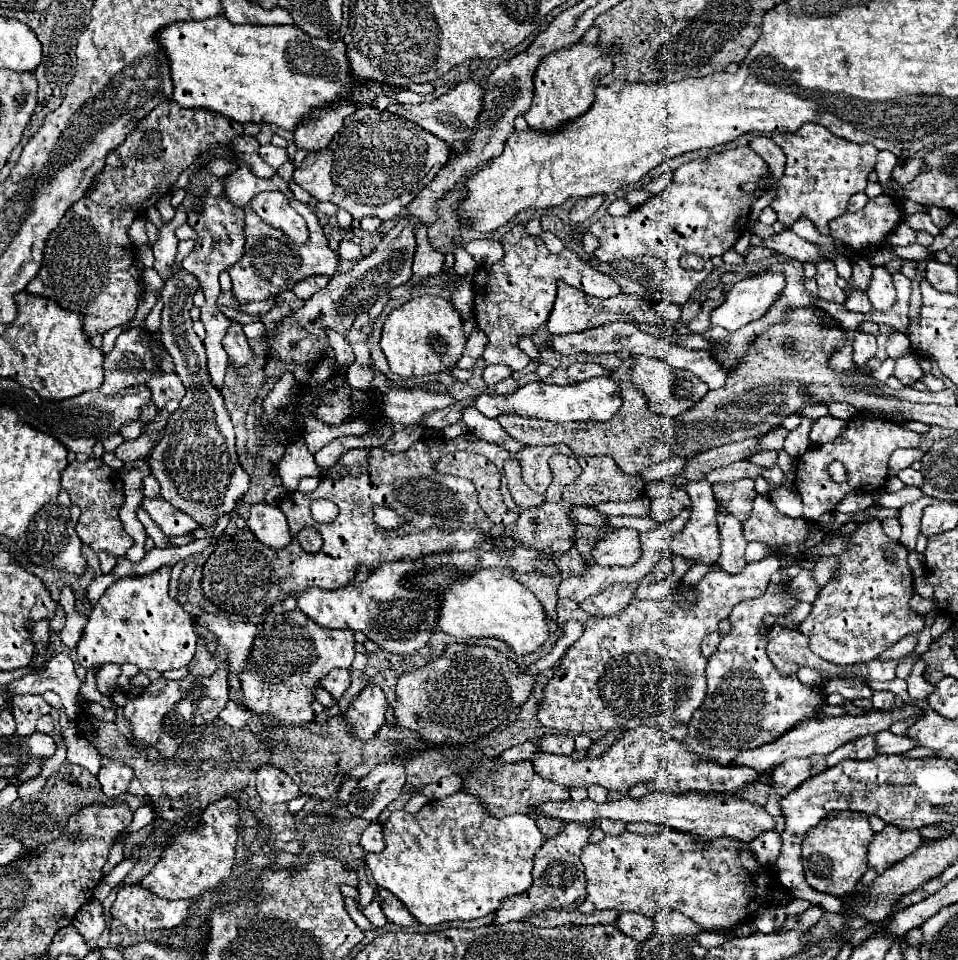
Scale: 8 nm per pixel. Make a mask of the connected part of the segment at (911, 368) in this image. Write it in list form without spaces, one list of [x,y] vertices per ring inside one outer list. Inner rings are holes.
[[[903,354],[899,360],[897,360],[897,366],[895,366],[895,376],[905,384],[905,386],[911,386],[915,380],[921,380],[923,376],[923,370],[917,362],[917,358],[913,354]]]

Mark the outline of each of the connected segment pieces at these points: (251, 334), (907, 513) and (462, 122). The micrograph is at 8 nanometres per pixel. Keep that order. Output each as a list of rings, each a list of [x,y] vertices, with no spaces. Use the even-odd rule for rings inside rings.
[[[251,322],[251,324],[245,324],[243,330],[245,330],[245,336],[247,336],[247,338],[261,338],[261,336],[267,334],[267,328],[265,328],[263,322]]]
[[[925,496],[923,500],[917,500],[915,504],[907,504],[907,506],[901,508],[899,522],[901,522],[903,534],[905,534],[905,548],[909,552],[913,552],[915,542],[917,542],[917,536],[919,536],[919,516],[921,516],[923,508],[929,506],[929,504],[933,504],[933,502],[939,502],[939,498]]]
[[[471,80],[467,82],[459,82],[455,84],[447,94],[431,100],[431,102],[421,102],[421,104],[391,104],[387,108],[389,112],[403,116],[411,122],[415,122],[417,126],[425,128],[427,132],[439,136],[441,140],[445,140],[451,146],[451,152],[459,152],[465,148],[467,136],[471,136],[471,132],[475,130],[477,124],[477,114],[481,110],[481,102],[483,102],[483,88]]]

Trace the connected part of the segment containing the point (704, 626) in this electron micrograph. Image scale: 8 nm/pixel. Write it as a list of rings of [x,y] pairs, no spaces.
[[[767,556],[759,562],[747,564],[739,574],[729,574],[725,570],[711,570],[695,586],[697,602],[693,608],[681,608],[671,600],[633,600],[621,614],[609,618],[589,616],[579,608],[577,602],[561,598],[557,602],[557,626],[563,632],[569,620],[583,626],[583,634],[577,642],[569,646],[561,658],[559,668],[553,672],[551,680],[543,686],[543,698],[539,702],[539,722],[555,730],[605,730],[615,728],[637,728],[649,726],[665,730],[671,722],[689,722],[691,714],[701,706],[705,698],[705,664],[707,658],[701,654],[701,640],[717,630],[717,622],[729,618],[731,608],[739,600],[757,598],[767,590],[771,574],[781,568],[777,556]]]

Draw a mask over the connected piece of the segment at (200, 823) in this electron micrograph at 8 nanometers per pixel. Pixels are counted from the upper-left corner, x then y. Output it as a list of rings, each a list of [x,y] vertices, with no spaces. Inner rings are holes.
[[[225,796],[209,804],[199,816],[189,816],[189,826],[175,832],[173,842],[165,846],[153,870],[143,878],[141,886],[159,898],[179,900],[179,898],[197,898],[229,878],[237,854],[237,836],[239,836],[239,806],[233,798]]]

